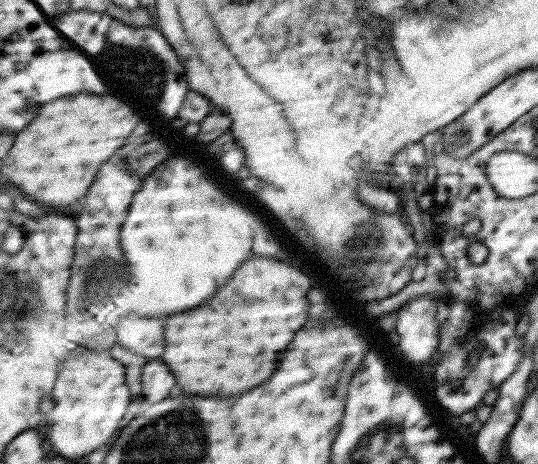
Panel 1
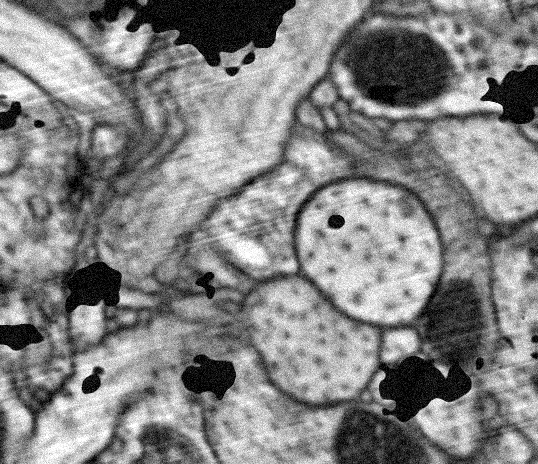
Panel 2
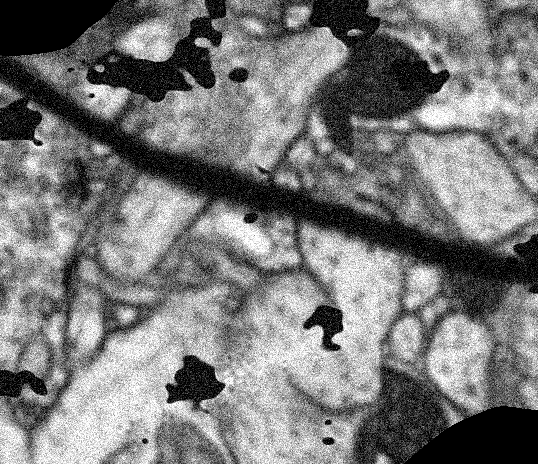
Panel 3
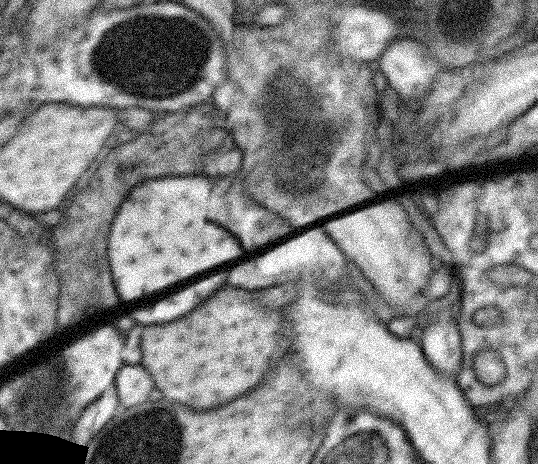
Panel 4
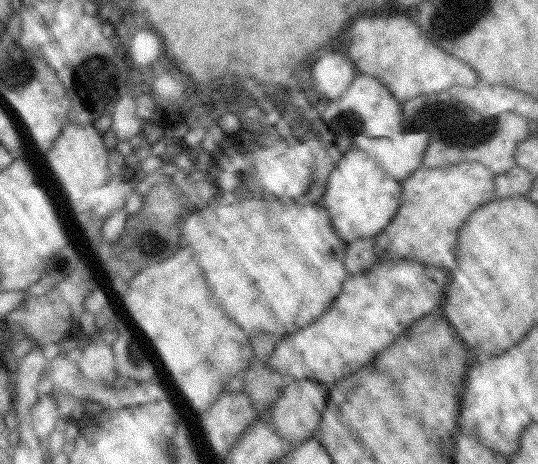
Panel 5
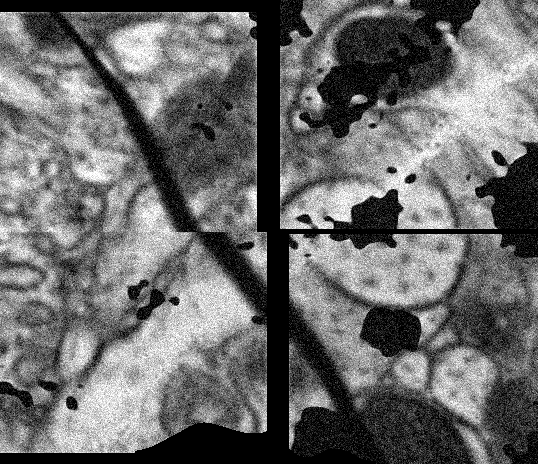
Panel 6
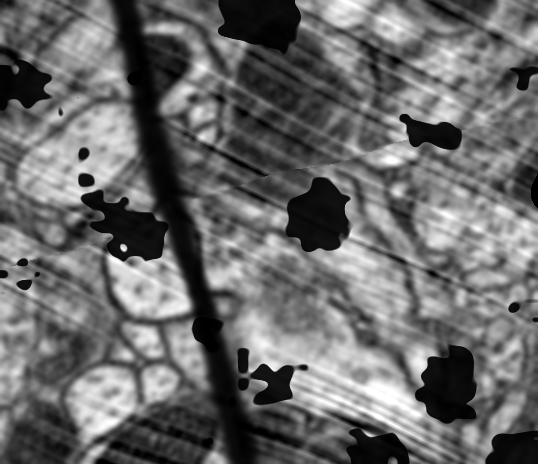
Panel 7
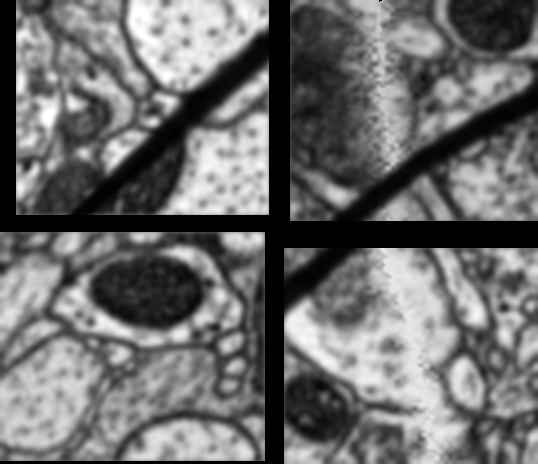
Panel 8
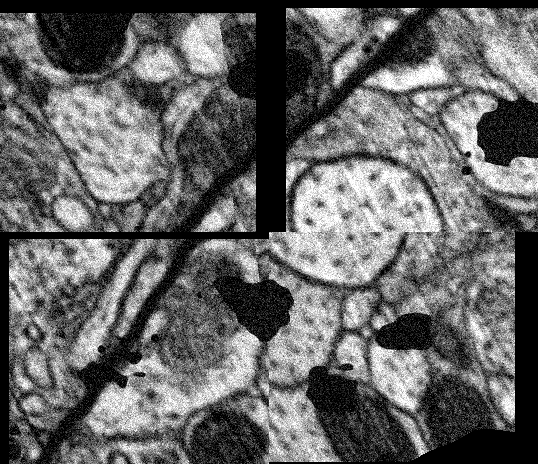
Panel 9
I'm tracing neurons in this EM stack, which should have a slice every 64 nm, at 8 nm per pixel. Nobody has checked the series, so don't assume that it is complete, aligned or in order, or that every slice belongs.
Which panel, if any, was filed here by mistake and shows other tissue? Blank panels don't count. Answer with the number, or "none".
5

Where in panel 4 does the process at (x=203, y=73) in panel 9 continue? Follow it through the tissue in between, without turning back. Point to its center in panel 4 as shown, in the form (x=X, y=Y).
(x=361, y=33)

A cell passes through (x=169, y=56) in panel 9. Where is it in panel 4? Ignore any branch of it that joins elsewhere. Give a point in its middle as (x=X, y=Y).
(x=410, y=67)

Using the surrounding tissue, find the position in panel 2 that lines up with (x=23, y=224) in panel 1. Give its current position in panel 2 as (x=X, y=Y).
(x=537, y=243)

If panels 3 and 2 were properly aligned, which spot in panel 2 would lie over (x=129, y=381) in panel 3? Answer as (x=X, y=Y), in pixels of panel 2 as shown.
(x=132, y=371)

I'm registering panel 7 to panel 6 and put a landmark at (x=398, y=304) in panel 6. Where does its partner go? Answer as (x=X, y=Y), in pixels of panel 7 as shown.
(x=168, y=316)

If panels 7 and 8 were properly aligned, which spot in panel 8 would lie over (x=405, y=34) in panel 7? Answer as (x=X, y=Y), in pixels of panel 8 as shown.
(x=440, y=52)

